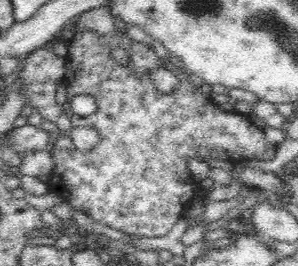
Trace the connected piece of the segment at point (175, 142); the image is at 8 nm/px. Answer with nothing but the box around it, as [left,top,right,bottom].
[48,26,276,237]

